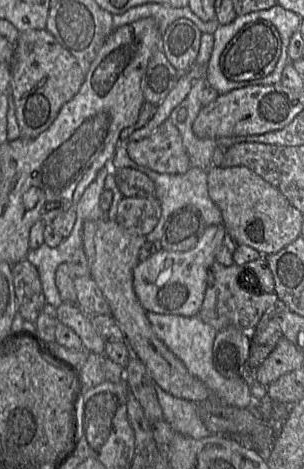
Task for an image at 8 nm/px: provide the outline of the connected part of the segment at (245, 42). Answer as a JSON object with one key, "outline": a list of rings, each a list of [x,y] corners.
{"outline":[[[267,20],[245,25],[227,44],[220,57],[220,69],[232,81],[249,81],[271,74],[279,61],[282,43],[276,27]]]}

